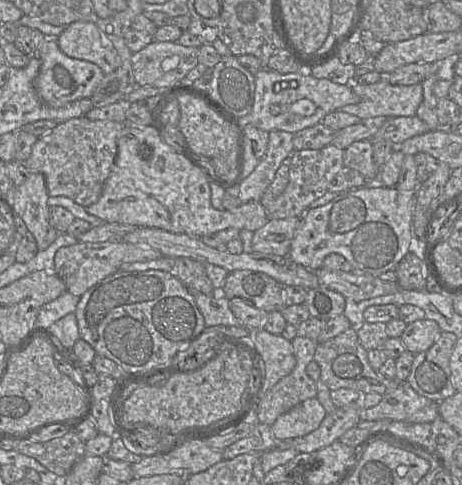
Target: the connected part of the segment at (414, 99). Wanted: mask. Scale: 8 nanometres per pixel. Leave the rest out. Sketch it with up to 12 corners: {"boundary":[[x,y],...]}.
{"boundary":[[384,77],[352,90],[357,104],[337,111],[359,119],[415,116],[421,83],[392,85]]}

